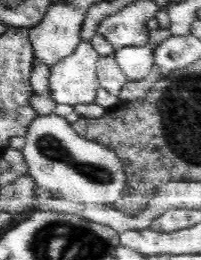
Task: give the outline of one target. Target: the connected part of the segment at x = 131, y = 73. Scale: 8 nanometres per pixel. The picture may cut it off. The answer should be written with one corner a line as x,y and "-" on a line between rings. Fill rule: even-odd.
124,46
114,50
118,66
130,80
140,80
154,68
153,50
147,46

